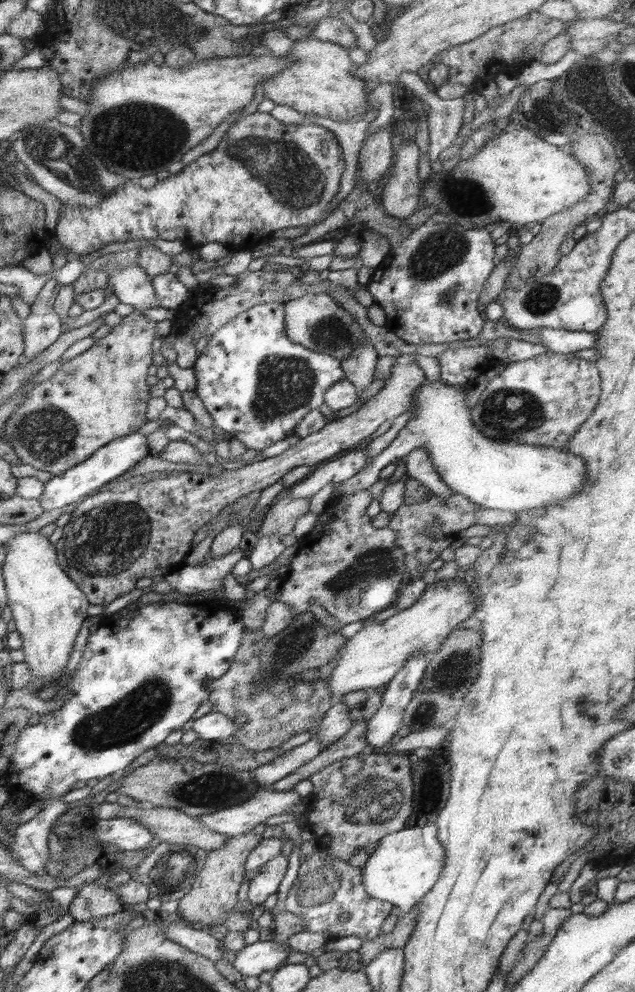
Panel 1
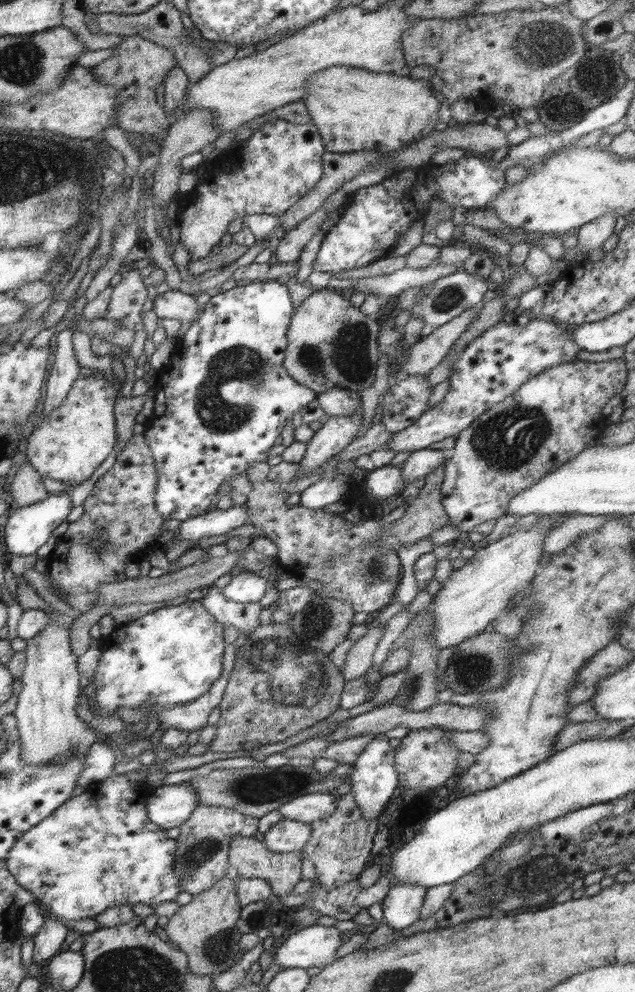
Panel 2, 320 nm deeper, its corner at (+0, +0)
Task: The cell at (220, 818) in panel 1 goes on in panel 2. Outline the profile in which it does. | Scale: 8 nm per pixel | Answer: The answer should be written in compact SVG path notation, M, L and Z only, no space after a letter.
M306 793L283 804L278 810L284 819L308 824L330 816L336 810L340 799L341 797L332 793Z

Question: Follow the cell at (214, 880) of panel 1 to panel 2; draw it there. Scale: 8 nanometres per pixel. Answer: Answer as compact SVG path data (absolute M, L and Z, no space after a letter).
M233 873L219 880L212 888L193 895L187 905L182 905L164 927L168 940L186 956L188 970L194 974L219 975L235 964L234 959L242 951L238 946L243 933L236 928L242 908L236 894Z

